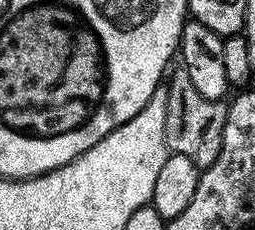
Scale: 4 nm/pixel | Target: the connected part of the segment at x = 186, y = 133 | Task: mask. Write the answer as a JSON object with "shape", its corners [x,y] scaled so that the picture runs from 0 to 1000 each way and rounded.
{"shape":[[[710,287],[690,291],[690,313],[667,317],[651,352],[655,474],[647,478],[647,617],[659,665],[690,661],[725,670],[780,735],[816,730],[835,704],[851,704],[851,670],[867,670],[867,583],[882,583],[882,530],[890,526],[894,457],[875,435],[824,435],[800,426],[784,400],[741,357],[741,322]]]}

